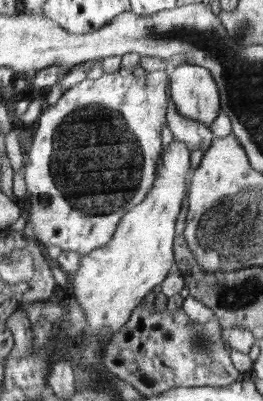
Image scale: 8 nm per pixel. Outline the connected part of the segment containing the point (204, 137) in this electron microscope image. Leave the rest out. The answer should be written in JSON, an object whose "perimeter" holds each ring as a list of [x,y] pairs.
{"perimeter":[[[171,99],[167,111],[167,123],[173,131],[175,139],[186,142],[192,150],[200,149],[205,152],[215,138],[211,128],[201,121],[190,119],[181,114],[178,106]]]}

